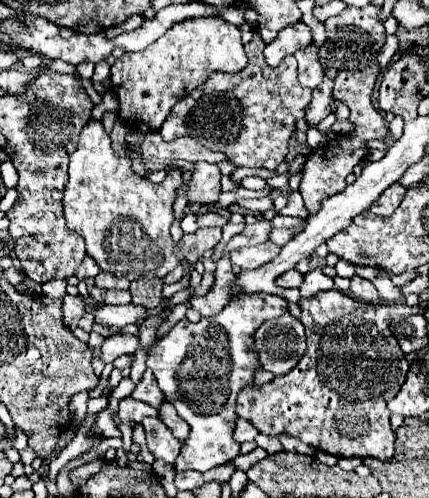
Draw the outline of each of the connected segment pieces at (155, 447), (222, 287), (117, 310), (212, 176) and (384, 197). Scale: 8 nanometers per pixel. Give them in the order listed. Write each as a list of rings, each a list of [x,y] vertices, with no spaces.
[[[145,417],[141,423],[145,427],[147,447],[155,455],[155,459],[163,459],[165,463],[173,463],[177,459],[181,443],[169,433],[169,429],[163,425],[161,419]]]
[[[223,257],[217,263],[217,273],[215,273],[213,289],[205,297],[191,297],[191,307],[197,309],[203,317],[217,315],[235,297],[233,281],[237,281],[237,275],[231,271],[229,259]]]
[[[101,305],[95,313],[95,323],[103,325],[115,325],[115,327],[125,327],[131,323],[137,323],[139,317],[145,317],[149,313],[147,307],[143,305]]]
[[[197,161],[191,171],[191,179],[185,185],[185,197],[189,203],[213,205],[221,193],[221,171],[215,163]]]
[[[395,183],[395,185],[391,185],[389,189],[385,189],[383,193],[381,193],[381,197],[367,209],[367,213],[373,213],[373,215],[381,215],[381,217],[389,217],[395,209],[397,209],[397,205],[401,203],[401,199],[403,199],[403,195],[405,195],[405,187],[401,187],[399,183]]]

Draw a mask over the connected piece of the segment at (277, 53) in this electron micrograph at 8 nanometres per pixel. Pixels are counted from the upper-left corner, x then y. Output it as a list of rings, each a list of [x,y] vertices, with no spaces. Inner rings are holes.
[[[303,21],[293,23],[293,25],[281,29],[279,35],[277,35],[277,39],[271,41],[265,47],[265,59],[267,59],[267,63],[271,67],[277,67],[283,57],[287,57],[287,55],[295,53],[297,49],[309,45],[311,41],[313,41],[313,37],[311,37],[309,27]]]

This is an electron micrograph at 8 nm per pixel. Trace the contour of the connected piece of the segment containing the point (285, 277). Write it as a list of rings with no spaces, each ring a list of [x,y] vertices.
[[[289,269],[289,273],[283,273],[281,277],[277,277],[277,285],[279,287],[299,287],[299,283],[303,281],[303,275],[295,269]]]

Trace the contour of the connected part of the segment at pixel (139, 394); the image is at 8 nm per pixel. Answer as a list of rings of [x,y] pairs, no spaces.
[[[151,369],[145,371],[145,375],[143,375],[141,381],[137,383],[135,391],[131,393],[131,397],[137,399],[137,401],[143,401],[143,403],[149,403],[149,405],[155,407],[155,409],[161,407],[161,401],[165,401],[165,395],[163,395],[161,389],[157,387],[157,381],[155,381]]]

